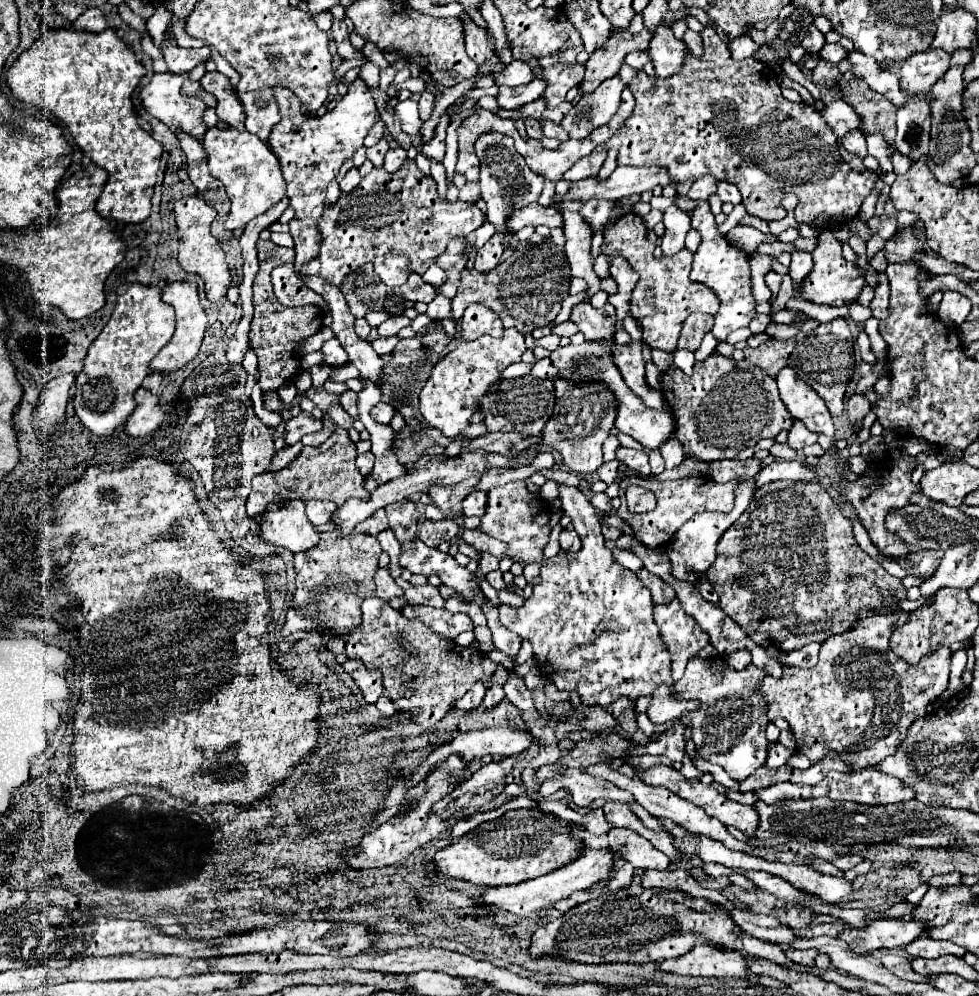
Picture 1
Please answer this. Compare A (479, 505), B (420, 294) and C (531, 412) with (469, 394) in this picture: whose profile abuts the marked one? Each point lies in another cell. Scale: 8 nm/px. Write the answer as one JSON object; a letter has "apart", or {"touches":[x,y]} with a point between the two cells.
{"A":"apart","B":"apart","C":{"touches":[485,393]}}

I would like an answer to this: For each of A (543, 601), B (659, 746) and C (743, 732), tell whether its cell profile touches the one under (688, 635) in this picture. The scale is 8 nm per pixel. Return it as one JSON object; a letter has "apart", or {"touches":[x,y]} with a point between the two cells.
{"A":{"touches":[664,643]},"B":"apart","C":{"touches":[685,667]}}

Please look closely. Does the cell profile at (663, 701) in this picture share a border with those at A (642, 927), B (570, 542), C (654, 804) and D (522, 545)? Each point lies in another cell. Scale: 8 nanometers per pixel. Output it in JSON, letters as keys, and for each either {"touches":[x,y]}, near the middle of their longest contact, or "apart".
{"A":"apart","B":"apart","C":"apart","D":"apart"}

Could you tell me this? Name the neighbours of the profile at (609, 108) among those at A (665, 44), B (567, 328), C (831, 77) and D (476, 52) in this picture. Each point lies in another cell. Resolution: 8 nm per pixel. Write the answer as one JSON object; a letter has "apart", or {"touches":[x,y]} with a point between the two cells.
{"A":"apart","B":"apart","C":"apart","D":"apart"}

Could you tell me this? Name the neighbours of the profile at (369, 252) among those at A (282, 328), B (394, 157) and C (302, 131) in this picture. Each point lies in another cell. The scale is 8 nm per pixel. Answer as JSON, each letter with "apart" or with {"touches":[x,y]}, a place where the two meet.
{"A":{"touches":[286,304]},"B":{"touches":[393,171]},"C":{"touches":[319,245]}}

